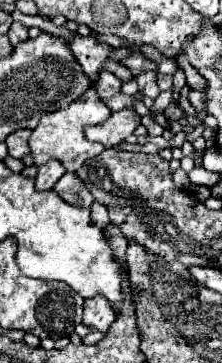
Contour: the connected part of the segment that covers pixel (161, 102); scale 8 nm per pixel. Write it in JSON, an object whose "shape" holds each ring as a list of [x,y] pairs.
{"shape":[[[166,90],[166,92],[160,92],[160,96],[154,100],[154,106],[150,108],[152,114],[162,114],[170,102],[170,96],[172,96],[172,90]]]}

